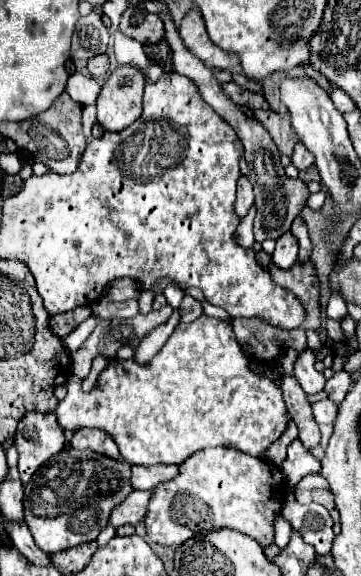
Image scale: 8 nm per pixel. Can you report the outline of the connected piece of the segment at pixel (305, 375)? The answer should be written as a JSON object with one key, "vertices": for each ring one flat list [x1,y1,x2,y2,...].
{"vertices":[[305,350,295,362,295,378,307,394,319,394,327,382,325,376,315,370,313,360,315,360,315,354,311,350]]}

